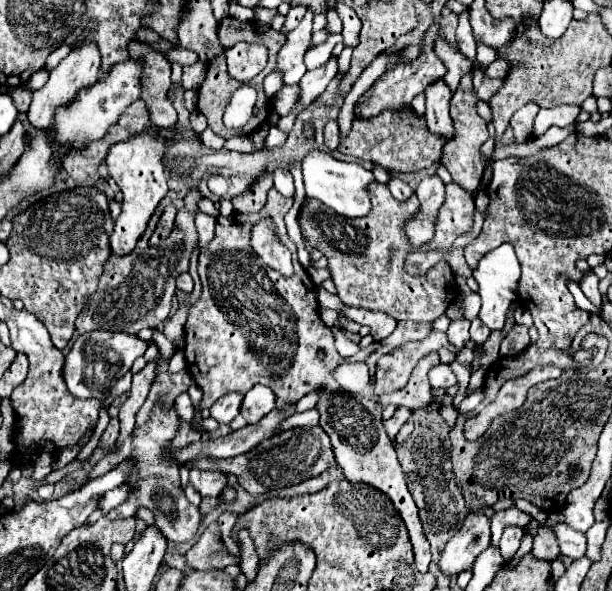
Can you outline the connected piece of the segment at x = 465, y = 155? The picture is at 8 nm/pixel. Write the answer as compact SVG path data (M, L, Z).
M465 74L461 78L461 84L459 84L457 92L451 98L451 118L455 122L455 138L451 138L445 144L443 160L439 160L449 170L449 174L453 176L453 182L459 184L461 188L465 188L467 192L473 192L479 186L479 180L483 176L481 146L489 138L487 122L477 114L477 102L479 100L475 98L475 90L473 90L473 84L471 84L471 74Z

